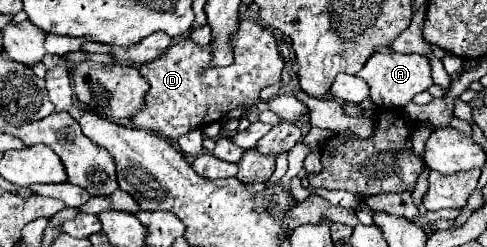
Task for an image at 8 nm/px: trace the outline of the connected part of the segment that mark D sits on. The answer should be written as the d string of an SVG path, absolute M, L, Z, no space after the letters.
M242 20L232 40L234 64L228 68L208 68L200 72L212 58L208 52L210 46L198 46L190 38L176 42L164 56L140 66L140 74L150 84L150 92L146 96L146 108L132 118L134 126L148 126L148 130L168 140L178 140L194 128L218 122L234 108L244 108L248 114L256 106L260 90L280 80L284 60L272 32L252 20Z

